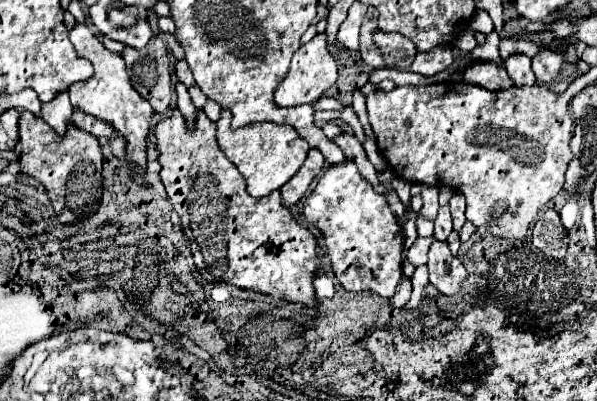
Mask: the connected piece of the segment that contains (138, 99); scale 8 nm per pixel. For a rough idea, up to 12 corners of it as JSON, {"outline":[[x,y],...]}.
{"outline":[[90,27],[70,29],[76,53],[94,65],[70,87],[72,107],[126,139],[132,181],[144,169],[152,105],[132,87],[124,59]]}

